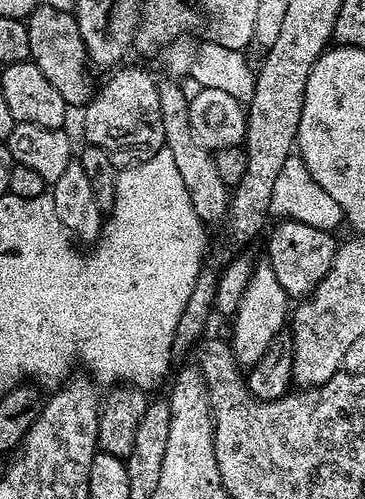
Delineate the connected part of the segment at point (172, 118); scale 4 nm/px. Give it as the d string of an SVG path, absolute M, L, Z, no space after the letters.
M162 82L159 87L159 105L163 117L163 133L165 134L164 150L175 157L175 169L179 169L179 177L183 177L183 185L187 185L187 193L191 197L191 205L206 224L213 225L216 219L224 220L229 209L230 188L223 185L219 173L215 169L213 152L208 151L199 141L195 141L195 133L191 133L189 124L190 96L180 87L180 82Z

